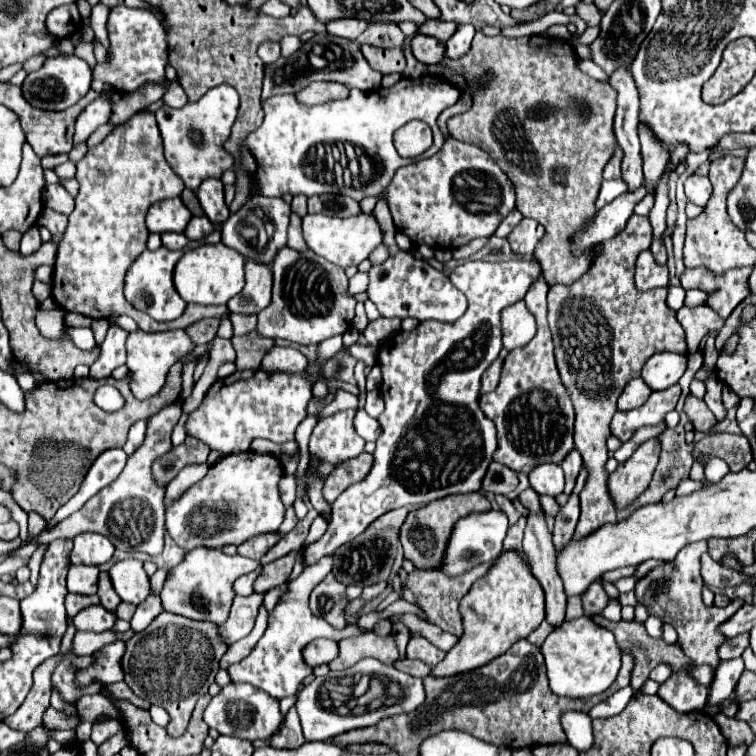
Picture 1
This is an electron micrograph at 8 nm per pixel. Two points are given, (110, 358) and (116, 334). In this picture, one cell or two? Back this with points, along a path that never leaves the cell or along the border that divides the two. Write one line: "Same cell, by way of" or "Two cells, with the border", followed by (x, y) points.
Same cell, by way of (113, 346)

